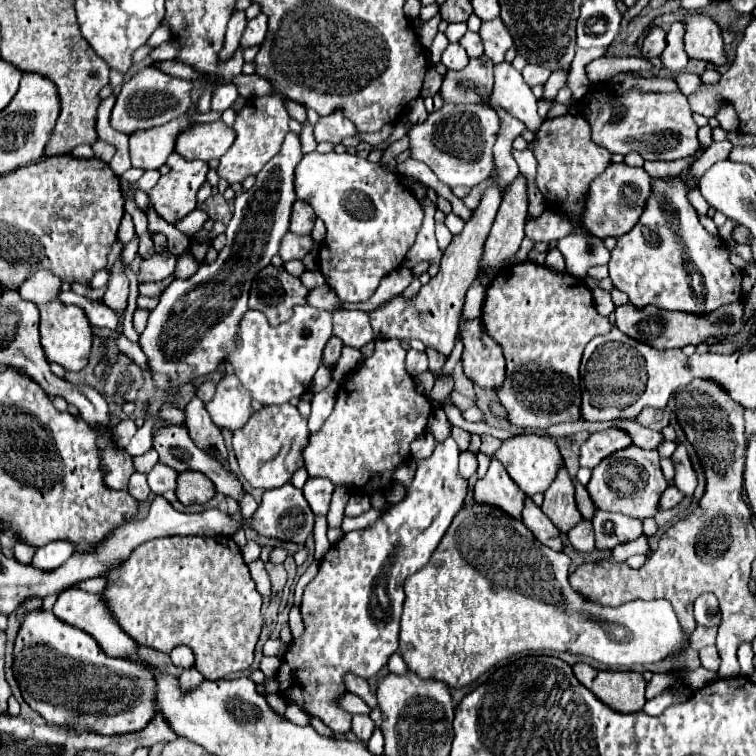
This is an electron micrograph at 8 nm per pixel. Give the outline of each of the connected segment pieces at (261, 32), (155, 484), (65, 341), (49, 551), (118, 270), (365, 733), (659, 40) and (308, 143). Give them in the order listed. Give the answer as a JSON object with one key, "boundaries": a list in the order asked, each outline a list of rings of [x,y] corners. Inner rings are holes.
{"boundaries":[[[[259,14],[257,18],[253,18],[247,28],[245,28],[245,34],[241,38],[241,46],[243,48],[251,48],[251,46],[259,46],[265,38],[265,32],[267,32],[267,18],[265,14]]],[[[157,462],[153,470],[147,474],[147,482],[153,494],[163,494],[167,490],[175,490],[177,486],[177,472],[171,466]]],[[[37,270],[31,274],[19,288],[19,294],[27,301],[33,302],[41,312],[39,332],[41,332],[41,348],[47,362],[55,362],[63,366],[67,372],[79,372],[87,366],[87,358],[91,352],[93,332],[85,312],[79,306],[67,306],[59,300],[62,280],[46,270]]],[[[55,540],[41,548],[37,548],[33,564],[43,566],[43,570],[53,570],[53,566],[61,566],[61,562],[67,562],[73,556],[75,548],[67,540]]],[[[117,260],[111,274],[109,274],[109,286],[107,286],[107,292],[103,296],[103,302],[119,318],[123,314],[123,310],[127,308],[127,296],[129,296],[129,280],[123,274],[123,264]]],[[[353,716],[353,734],[359,740],[367,742],[371,738],[373,730],[375,730],[375,724],[373,724],[373,720],[369,716]]],[[[651,28],[651,32],[645,36],[643,46],[641,46],[641,56],[643,58],[655,58],[661,56],[661,52],[665,50],[665,32],[663,28]]],[[[305,124],[303,126],[303,134],[301,134],[301,152],[303,154],[309,154],[309,152],[315,150],[315,146],[317,146],[317,142],[313,138],[313,126],[311,124]]]]}

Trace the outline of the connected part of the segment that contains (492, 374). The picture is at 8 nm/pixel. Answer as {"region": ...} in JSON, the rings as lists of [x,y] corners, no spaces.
{"region":[[[479,318],[459,320],[459,338],[463,342],[465,376],[483,388],[497,390],[505,380],[505,360],[501,346],[489,338]]]}

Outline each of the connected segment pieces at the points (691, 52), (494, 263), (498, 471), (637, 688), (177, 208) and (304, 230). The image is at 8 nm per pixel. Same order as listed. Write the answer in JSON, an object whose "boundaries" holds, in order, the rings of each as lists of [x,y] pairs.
{"boundaries":[[[[693,16],[685,20],[685,52],[689,58],[705,60],[713,66],[727,64],[725,44],[721,38],[721,28],[709,16]]],[[[523,176],[509,186],[509,194],[505,194],[493,228],[485,240],[483,256],[481,256],[481,272],[489,272],[495,276],[507,260],[511,260],[523,238],[525,238],[525,220],[527,220],[527,182]]],[[[491,462],[487,476],[477,480],[477,484],[475,484],[473,500],[477,504],[495,506],[501,512],[505,512],[507,516],[521,520],[521,510],[525,504],[525,492],[521,492],[515,486],[515,482],[509,478],[509,474],[501,466],[501,462]]],[[[583,662],[573,666],[573,672],[587,690],[615,712],[633,714],[645,704],[645,678],[641,672],[603,672]]],[[[171,154],[167,164],[171,172],[161,176],[159,182],[149,190],[153,210],[169,224],[177,224],[197,206],[197,190],[205,182],[207,162],[187,162],[179,154]]],[[[295,200],[293,212],[291,212],[291,232],[301,234],[301,236],[311,234],[315,220],[317,220],[317,216],[315,216],[311,204],[305,200]]]]}

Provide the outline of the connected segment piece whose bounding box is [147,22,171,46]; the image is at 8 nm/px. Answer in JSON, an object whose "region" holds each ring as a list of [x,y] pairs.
{"region":[[[163,22],[163,28],[157,28],[155,32],[153,32],[153,36],[149,38],[149,46],[159,46],[159,44],[163,44],[163,42],[167,42],[171,38],[171,30],[169,30],[169,24],[165,24]]]}

